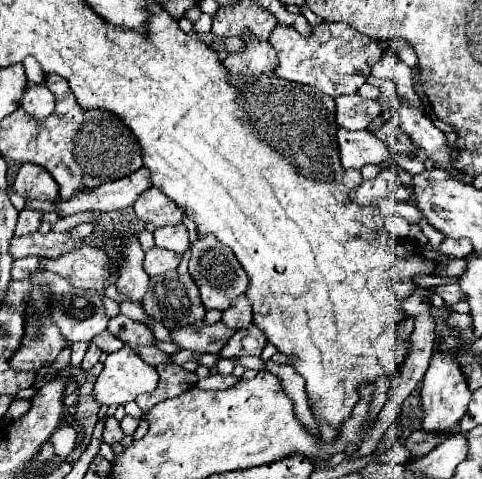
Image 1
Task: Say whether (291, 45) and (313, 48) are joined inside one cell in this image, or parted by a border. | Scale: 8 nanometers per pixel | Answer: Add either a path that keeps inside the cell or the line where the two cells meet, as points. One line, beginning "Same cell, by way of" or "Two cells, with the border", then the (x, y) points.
Same cell, by way of (301, 48)

